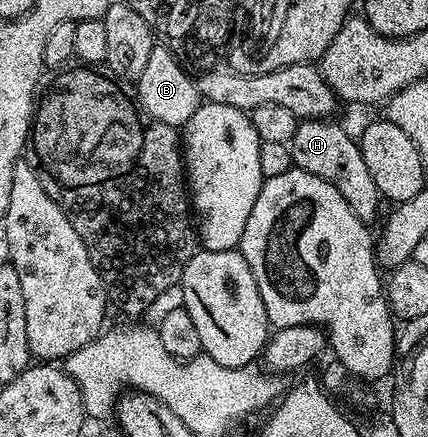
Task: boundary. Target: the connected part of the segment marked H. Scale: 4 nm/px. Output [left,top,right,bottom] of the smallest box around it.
[288,118,383,225]

